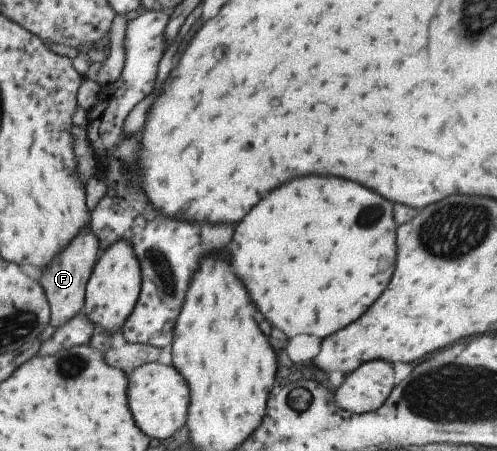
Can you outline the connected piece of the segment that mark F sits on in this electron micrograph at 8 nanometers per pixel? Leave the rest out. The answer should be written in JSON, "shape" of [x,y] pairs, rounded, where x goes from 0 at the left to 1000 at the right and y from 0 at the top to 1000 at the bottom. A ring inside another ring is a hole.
{"shape":[[[179,497],[87,594],[76,627],[85,634],[101,683],[97,718],[119,725],[165,692],[169,639],[199,563],[199,537],[191,519],[179,514]]]}

